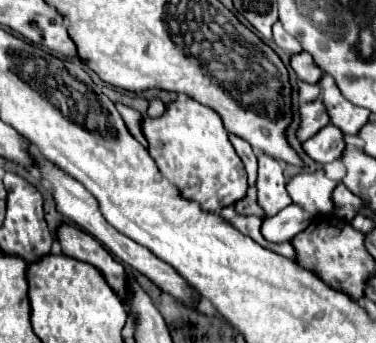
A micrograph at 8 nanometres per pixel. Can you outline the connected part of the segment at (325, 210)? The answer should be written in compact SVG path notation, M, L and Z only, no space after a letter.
M325 172L297 174L287 182L287 192L295 204L299 204L311 216L333 214L335 206L331 202L331 192L337 184L325 176Z

